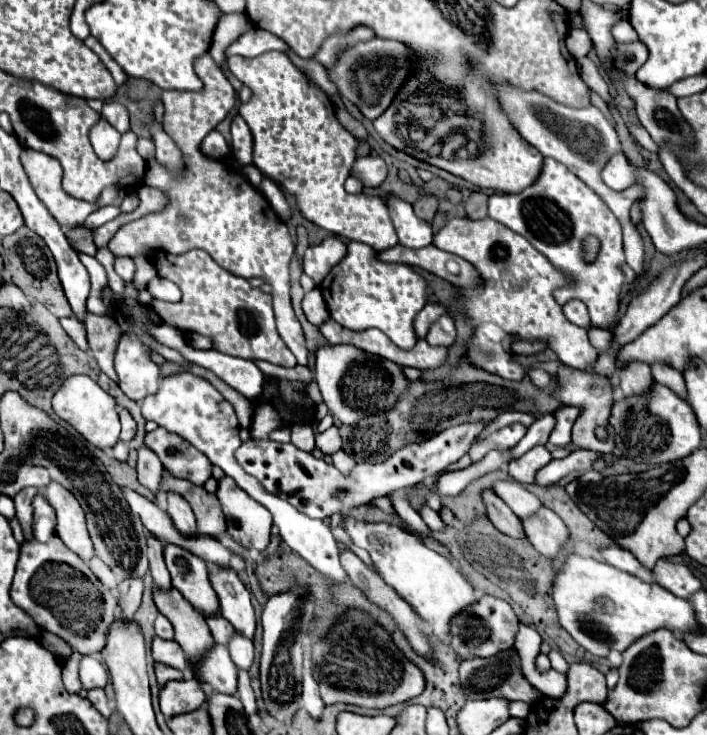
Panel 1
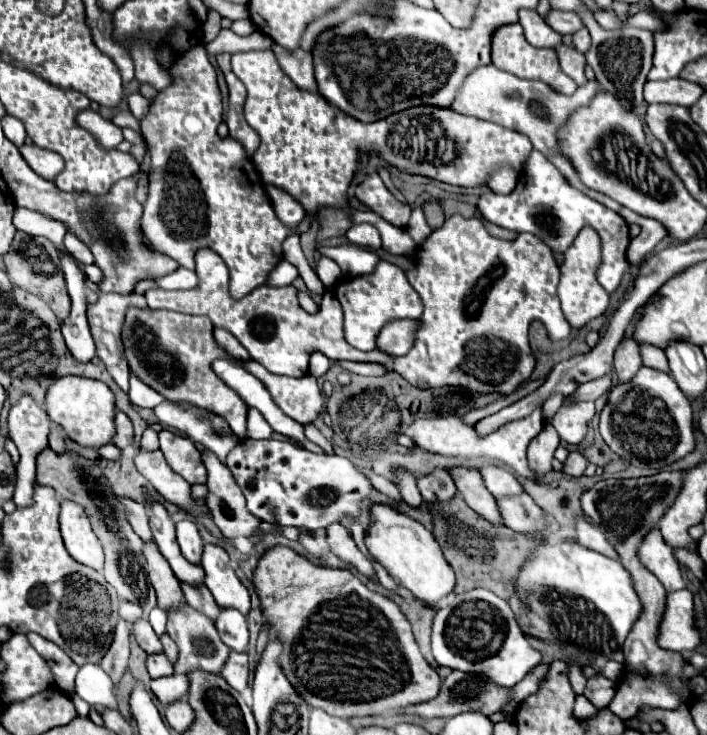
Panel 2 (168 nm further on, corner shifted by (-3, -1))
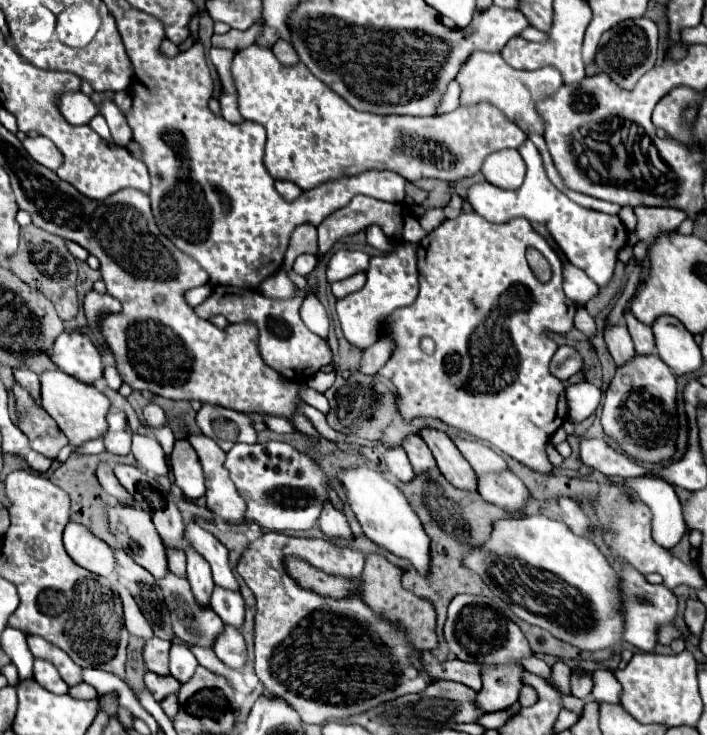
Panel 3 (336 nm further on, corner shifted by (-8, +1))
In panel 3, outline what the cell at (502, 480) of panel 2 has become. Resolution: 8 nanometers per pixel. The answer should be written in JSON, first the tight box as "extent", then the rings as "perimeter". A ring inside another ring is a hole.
{"extent":[450,434,506,474],"perimeter":[[[458,434],[450,436],[454,446],[460,450],[460,454],[468,460],[468,464],[474,468],[476,474],[486,474],[486,472],[502,472],[506,470],[506,462],[504,458],[494,452],[492,448],[488,448],[484,442],[480,440],[470,440]]]}

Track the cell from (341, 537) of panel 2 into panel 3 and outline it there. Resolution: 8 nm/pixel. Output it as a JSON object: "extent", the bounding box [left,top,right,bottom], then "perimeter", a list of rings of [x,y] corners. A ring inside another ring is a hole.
{"extent":[318,504,352,540],"perimeter":[[[332,504],[324,506],[318,526],[328,538],[346,538],[346,540],[352,538],[352,530],[346,522],[346,516],[338,508],[334,508]]]}

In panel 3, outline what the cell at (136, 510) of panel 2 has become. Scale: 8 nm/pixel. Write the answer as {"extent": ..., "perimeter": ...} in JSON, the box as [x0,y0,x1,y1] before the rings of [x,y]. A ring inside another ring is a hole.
{"extent":[96,462,134,504],"perimeter":[[[100,462],[98,468],[96,468],[96,478],[98,478],[100,486],[102,486],[110,496],[114,496],[116,500],[120,500],[120,504],[134,504],[134,498],[132,498],[128,492],[124,492],[124,488],[120,488],[120,482],[116,480],[116,476],[114,476],[110,464]]]}

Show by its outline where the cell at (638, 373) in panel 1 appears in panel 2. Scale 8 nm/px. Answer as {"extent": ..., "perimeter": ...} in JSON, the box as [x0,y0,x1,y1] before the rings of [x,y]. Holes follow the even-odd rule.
{"extent":[615,338,643,382],"perimeter":[[[633,338],[621,342],[615,350],[615,372],[619,382],[629,382],[641,366],[643,362],[639,356],[639,344]]]}

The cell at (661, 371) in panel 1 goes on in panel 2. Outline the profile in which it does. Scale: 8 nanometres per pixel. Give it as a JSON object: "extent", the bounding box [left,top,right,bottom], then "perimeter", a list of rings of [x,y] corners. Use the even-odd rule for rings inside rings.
{"extent":[641,344,669,374],"perimeter":[[[641,344],[641,358],[643,358],[645,366],[669,374],[667,356],[665,356],[665,352],[661,348],[655,348],[655,346],[649,346],[649,344]]]}

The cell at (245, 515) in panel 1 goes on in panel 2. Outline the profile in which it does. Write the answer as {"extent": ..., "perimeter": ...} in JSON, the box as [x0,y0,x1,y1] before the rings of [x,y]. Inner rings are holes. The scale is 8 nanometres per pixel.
{"extent":[203,452,261,540],"perimeter":[[[203,452],[203,464],[209,472],[209,478],[207,478],[207,486],[209,486],[209,494],[205,498],[207,502],[207,508],[211,510],[211,516],[215,520],[215,524],[219,526],[221,534],[227,538],[227,540],[235,540],[239,536],[245,536],[245,538],[251,538],[257,530],[259,530],[259,524],[261,520],[255,518],[249,510],[247,510],[247,502],[243,498],[243,492],[239,490],[237,482],[233,482],[235,478],[231,478],[231,470],[227,466],[223,466],[215,454],[211,452]]]}

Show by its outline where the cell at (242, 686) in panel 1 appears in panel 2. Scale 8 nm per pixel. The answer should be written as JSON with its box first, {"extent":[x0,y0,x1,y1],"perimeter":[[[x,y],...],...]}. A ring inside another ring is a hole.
{"extent":[221,652,249,692],"perimeter":[[[231,652],[229,660],[225,662],[225,668],[221,670],[221,676],[237,690],[243,692],[249,686],[249,664],[247,654]]]}

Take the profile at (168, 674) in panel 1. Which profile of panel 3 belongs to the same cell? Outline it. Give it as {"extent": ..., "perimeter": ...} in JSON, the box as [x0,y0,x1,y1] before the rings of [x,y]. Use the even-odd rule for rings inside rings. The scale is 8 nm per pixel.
{"extent":[144,638,170,676],"perimeter":[[[150,638],[144,646],[144,662],[146,662],[146,668],[154,674],[160,674],[160,676],[166,676],[168,674],[168,652],[170,652],[170,642],[166,640],[160,640],[160,638]]]}

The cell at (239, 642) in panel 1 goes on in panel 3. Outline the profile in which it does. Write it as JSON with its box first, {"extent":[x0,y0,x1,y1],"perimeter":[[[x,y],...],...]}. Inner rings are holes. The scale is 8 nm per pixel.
{"extent":[212,586,244,628],"perimeter":[[[214,586],[212,594],[212,610],[222,618],[224,624],[234,628],[242,628],[244,622],[244,600],[238,590],[228,590]]]}

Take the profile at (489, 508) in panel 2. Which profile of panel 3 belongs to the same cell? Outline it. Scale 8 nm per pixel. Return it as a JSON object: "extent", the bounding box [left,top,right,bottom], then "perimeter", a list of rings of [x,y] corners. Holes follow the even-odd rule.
{"extent":[420,428,476,490],"perimeter":[[[422,428],[420,438],[430,448],[440,472],[460,490],[476,490],[476,472],[470,464],[462,458],[462,454],[454,448],[448,434],[434,430],[434,428]]]}

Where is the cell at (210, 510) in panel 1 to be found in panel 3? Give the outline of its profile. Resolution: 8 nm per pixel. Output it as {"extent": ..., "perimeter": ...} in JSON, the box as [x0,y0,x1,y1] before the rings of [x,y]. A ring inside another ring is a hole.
{"extent":[132,434,168,476],"perimeter":[[[132,434],[132,454],[134,454],[136,462],[146,472],[152,472],[156,476],[166,476],[168,474],[166,460],[164,460],[164,450],[154,436]]]}

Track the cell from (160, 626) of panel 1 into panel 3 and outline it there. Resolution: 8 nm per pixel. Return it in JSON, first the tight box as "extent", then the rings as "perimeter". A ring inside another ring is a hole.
{"extent":[170,644,198,682],"perimeter":[[[172,644],[172,650],[170,650],[170,674],[180,682],[188,682],[194,674],[198,666],[198,660],[194,658],[194,654],[186,648],[186,646],[180,646],[180,644]]]}

